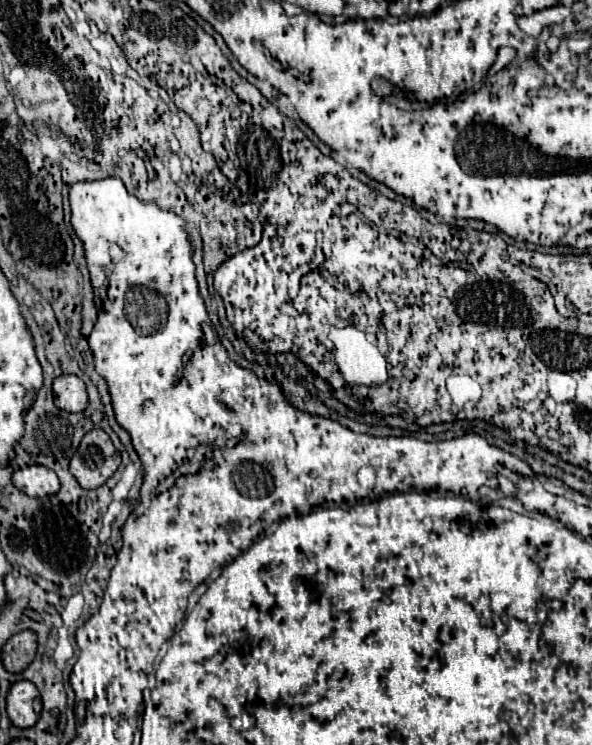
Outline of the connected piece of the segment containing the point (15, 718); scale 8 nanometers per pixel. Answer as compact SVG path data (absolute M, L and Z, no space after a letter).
M20 680L14 684L6 696L6 708L14 726L34 726L42 710L42 700L36 684L30 684L30 680Z

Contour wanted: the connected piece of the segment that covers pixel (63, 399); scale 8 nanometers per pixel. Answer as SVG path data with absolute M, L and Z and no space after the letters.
M64 374L54 380L54 404L66 412L84 412L88 406L88 394L86 386L78 376Z

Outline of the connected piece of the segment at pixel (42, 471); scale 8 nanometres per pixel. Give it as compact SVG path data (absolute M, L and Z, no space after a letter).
M28 466L24 470L14 472L12 482L18 490L22 490L28 496L34 498L44 498L44 496L54 496L60 488L60 480L56 472L44 468L44 466Z

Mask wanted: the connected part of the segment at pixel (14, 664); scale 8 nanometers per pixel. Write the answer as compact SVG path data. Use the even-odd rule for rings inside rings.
M26 630L26 632L14 634L2 648L4 668L12 674L22 672L34 660L34 652L36 652L36 634L34 632ZM32 644L34 644L34 650L32 650Z

